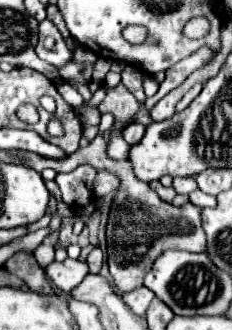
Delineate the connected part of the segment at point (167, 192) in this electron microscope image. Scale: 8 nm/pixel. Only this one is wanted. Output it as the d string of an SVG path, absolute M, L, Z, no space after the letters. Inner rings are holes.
M154 181L154 183L150 183L150 187L160 195L160 199L162 201L166 201L166 203L172 203L172 199L176 197L176 191L172 189L172 187L164 187L160 181Z

